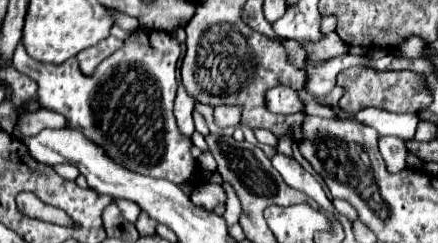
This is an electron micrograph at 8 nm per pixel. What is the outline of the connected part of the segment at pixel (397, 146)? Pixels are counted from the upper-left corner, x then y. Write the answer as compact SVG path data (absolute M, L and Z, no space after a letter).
M381 137L379 139L379 151L387 163L387 169L391 173L397 173L405 169L407 163L407 147L405 141L399 137Z

